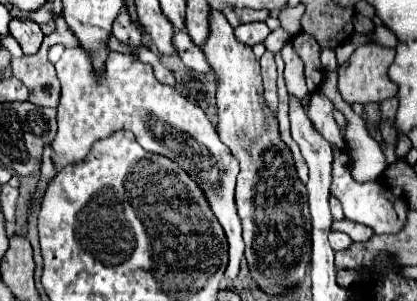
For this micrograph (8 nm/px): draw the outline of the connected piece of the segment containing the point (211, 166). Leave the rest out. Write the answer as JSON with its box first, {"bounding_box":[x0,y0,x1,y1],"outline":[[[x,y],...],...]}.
{"bounding_box":[50,49,244,279],"outline":[[[66,49],[56,63],[56,73],[62,83],[62,99],[58,105],[58,135],[50,145],[54,169],[60,171],[64,165],[82,161],[92,143],[98,139],[110,137],[120,129],[132,131],[136,141],[146,151],[170,157],[202,187],[228,237],[230,263],[226,269],[226,279],[236,279],[240,261],[244,257],[242,225],[234,203],[238,163],[230,149],[220,141],[206,113],[182,97],[174,87],[162,85],[154,77],[152,67],[132,55],[110,53],[104,63],[104,73],[96,73],[86,49]]]}

